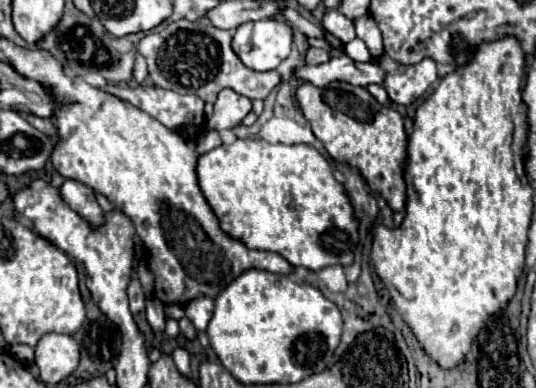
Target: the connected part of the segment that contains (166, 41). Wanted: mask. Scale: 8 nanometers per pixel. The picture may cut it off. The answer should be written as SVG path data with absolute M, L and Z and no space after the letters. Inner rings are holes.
M185 19L169 23L159 31L147 33L137 49L147 59L149 75L157 87L177 93L193 93L209 103L213 103L217 93L225 87L231 87L249 99L265 99L281 79L275 71L257 73L245 67L231 49L231 33L211 27L209 23L191 23Z

